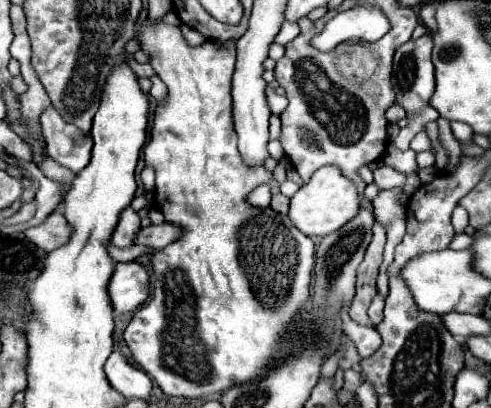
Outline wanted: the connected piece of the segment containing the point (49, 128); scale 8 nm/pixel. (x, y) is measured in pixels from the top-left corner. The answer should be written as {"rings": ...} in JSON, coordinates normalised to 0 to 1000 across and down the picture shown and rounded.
{"rings":[[[100,262],[84,282],[88,331],[96,336],[96,380],[149,424],[161,424],[185,390],[189,341],[161,321],[161,311],[128,297],[128,287]]]}

